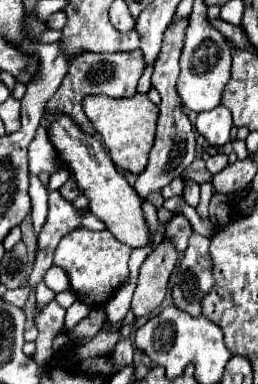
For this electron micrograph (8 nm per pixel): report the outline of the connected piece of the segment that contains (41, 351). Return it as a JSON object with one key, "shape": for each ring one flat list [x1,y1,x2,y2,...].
{"shape":[[50,301,44,307,36,307,34,323,38,327,39,334,35,341,34,361,38,365,48,365,52,359,51,357,54,355,54,351,52,351,54,335,64,327,64,313,66,311,56,301]]}

